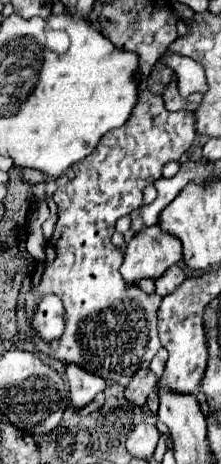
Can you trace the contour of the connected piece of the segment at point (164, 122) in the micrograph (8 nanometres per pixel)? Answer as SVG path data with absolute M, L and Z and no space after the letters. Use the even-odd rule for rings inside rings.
M142 88L138 90L138 102L132 110L132 116L128 118L126 126L120 126L118 130L110 130L102 138L102 142L96 146L92 154L88 154L84 160L76 162L74 166L74 178L54 192L54 202L58 206L58 222L52 238L46 242L46 270L42 274L40 284L26 294L24 310L26 310L26 322L30 326L30 336L36 348L64 364L76 364L82 370L96 374L104 378L106 382L120 382L124 376L132 376L140 368L148 368L154 354L160 350L158 330L156 330L156 312L160 306L162 296L158 294L146 294L134 284L126 284L120 276L120 264L122 264L122 250L116 248L111 242L115 231L116 220L124 214L130 214L132 210L142 206L142 190L162 178L164 164L172 160L180 160L180 156L192 146L196 132L194 132L194 114L188 110L170 112L164 108L164 100L160 94L150 94L150 90ZM56 294L64 304L64 322L66 330L62 338L54 342L44 342L38 338L36 330L32 328L32 316L38 308L40 298Z

